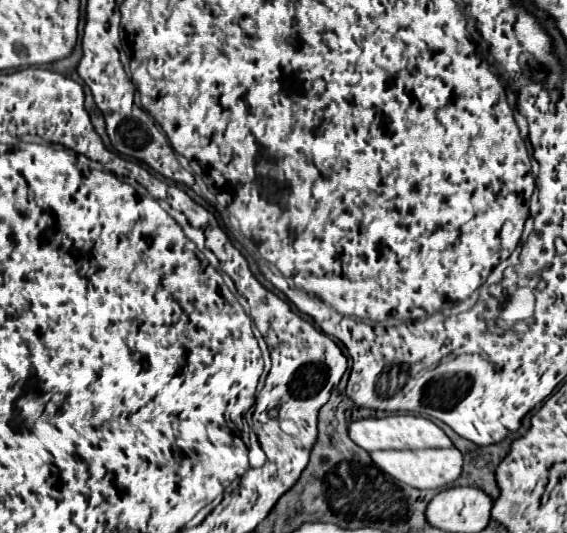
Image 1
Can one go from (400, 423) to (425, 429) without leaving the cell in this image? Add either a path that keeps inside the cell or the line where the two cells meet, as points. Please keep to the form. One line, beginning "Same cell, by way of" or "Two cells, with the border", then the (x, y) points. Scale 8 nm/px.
Same cell, by way of (413, 423)

